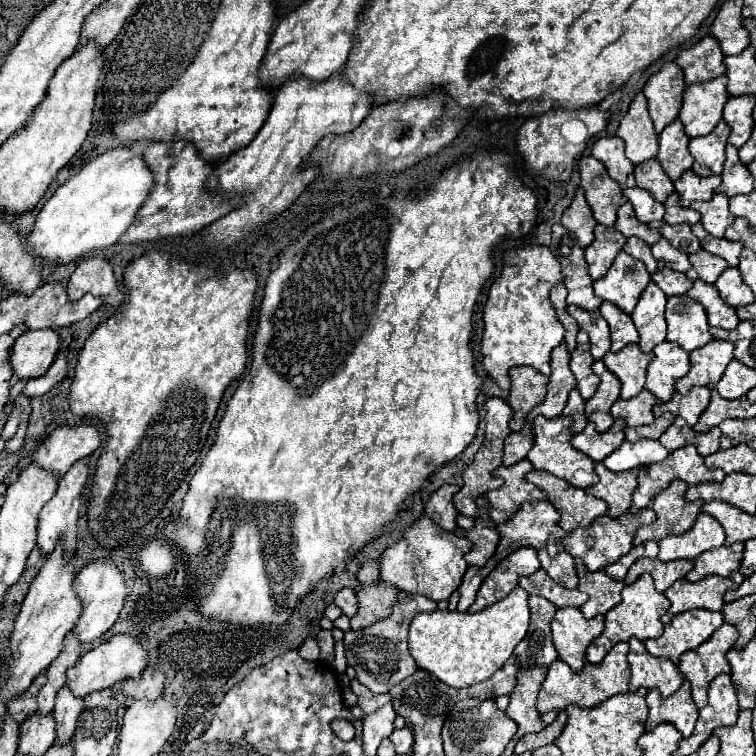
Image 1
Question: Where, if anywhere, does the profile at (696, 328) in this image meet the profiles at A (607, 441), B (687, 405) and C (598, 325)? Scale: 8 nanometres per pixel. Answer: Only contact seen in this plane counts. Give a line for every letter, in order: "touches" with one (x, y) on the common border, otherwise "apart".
A: apart
B: apart
C: apart

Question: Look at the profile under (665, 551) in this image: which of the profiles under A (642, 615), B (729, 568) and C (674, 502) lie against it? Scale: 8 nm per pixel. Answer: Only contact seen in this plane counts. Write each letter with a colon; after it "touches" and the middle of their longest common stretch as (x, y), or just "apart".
A: apart
B: touches (708, 549)
C: touches (682, 532)

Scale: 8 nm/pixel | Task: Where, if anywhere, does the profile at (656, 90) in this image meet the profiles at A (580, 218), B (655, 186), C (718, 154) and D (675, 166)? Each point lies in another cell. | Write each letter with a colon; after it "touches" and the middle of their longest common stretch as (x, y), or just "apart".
A: apart
B: apart
C: apart
D: touches (666, 125)

